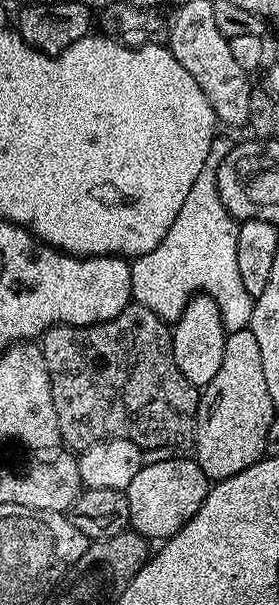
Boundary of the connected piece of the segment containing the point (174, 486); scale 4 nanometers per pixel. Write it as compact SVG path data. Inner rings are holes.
M162 458L153 464L144 465L138 470L138 474L134 474L130 486L126 489L131 531L143 536L149 542L167 540L178 530L182 530L182 526L186 526L186 522L194 518L194 514L198 514L209 487L208 475L196 465L195 459Z

